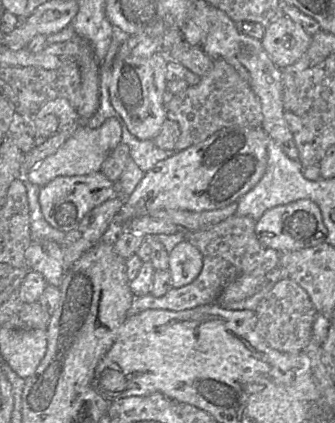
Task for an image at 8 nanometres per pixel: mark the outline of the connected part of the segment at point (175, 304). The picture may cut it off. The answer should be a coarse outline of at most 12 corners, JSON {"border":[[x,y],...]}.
{"border":[[232,215],[185,235],[202,254],[190,284],[135,297],[127,316],[216,303],[246,274],[271,275],[281,253],[256,220]]}

